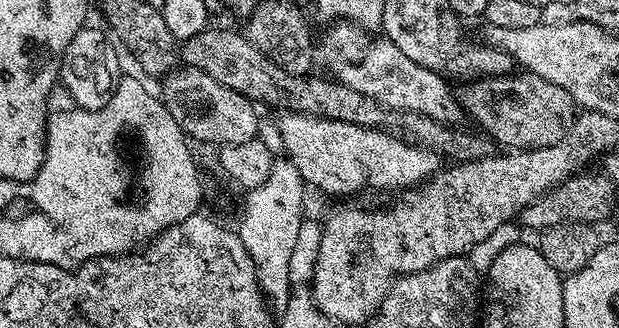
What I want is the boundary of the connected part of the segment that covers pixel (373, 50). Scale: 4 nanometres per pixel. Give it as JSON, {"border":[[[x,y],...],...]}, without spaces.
{"border":[[[350,21],[331,25],[334,26],[323,35],[322,42],[321,39],[317,42],[316,53],[333,80],[352,87],[352,91],[360,91],[360,95],[368,95],[368,99],[376,99],[376,103],[391,111],[424,115],[442,125],[457,126],[461,122],[458,120],[463,120],[462,106],[455,90],[450,90],[451,82],[443,74],[412,63],[412,59],[384,35],[379,36],[379,41],[373,41],[367,30],[359,29]]]}

